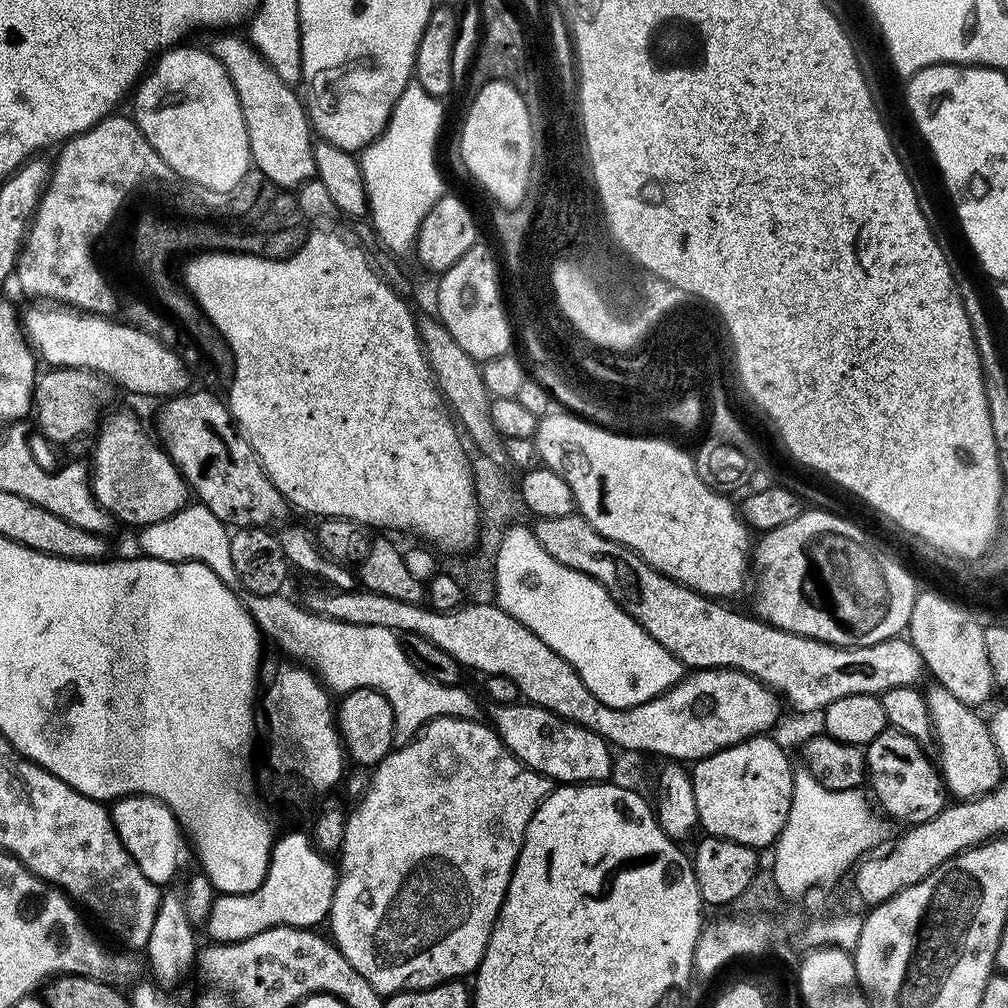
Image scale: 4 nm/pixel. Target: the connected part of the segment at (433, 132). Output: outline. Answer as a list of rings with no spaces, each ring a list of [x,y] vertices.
[[[409,83],[408,87],[405,88],[404,93],[398,98],[398,102],[394,106],[392,111],[392,117],[388,119],[388,125],[385,126],[383,132],[368,145],[367,148],[363,149],[359,153],[358,159],[360,161],[360,169],[362,170],[362,178],[364,179],[364,185],[366,186],[366,194],[368,195],[368,210],[370,213],[370,225],[373,231],[376,232],[377,241],[381,245],[383,243],[390,251],[396,256],[404,256],[413,251],[416,247],[416,235],[418,230],[422,226],[422,222],[426,218],[426,214],[433,206],[440,201],[440,197],[445,195],[446,188],[444,188],[444,180],[440,177],[440,168],[436,165],[436,139],[440,136],[440,127],[444,124],[444,108],[439,99],[430,94],[426,94],[426,90],[422,90],[422,86],[418,83]]]

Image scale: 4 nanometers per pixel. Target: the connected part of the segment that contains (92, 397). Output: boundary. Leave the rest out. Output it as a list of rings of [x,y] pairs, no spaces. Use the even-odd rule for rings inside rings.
[[[52,366],[44,371],[37,375],[34,397],[34,417],[36,416],[41,434],[56,444],[68,444],[71,440],[86,435],[88,431],[91,433],[102,419],[101,413],[96,411],[99,410],[100,399],[104,396],[104,377],[98,372],[88,371],[87,368]]]

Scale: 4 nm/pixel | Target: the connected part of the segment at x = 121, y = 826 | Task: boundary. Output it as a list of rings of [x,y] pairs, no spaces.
[[[123,796],[111,805],[110,811],[114,830],[130,858],[138,862],[138,870],[142,870],[142,874],[146,874],[150,882],[167,886],[180,868],[184,844],[186,848],[186,836],[176,820],[176,815],[152,796]]]

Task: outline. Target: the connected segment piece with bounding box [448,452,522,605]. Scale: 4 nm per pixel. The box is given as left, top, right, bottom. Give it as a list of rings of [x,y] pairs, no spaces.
[[[477,453],[471,457],[472,477],[474,478],[476,500],[479,502],[481,514],[481,532],[477,536],[477,547],[471,553],[455,557],[454,566],[449,567],[451,577],[461,586],[465,597],[474,604],[490,605],[496,601],[497,586],[495,570],[498,550],[502,546],[502,538],[509,526],[515,521],[514,516],[521,510],[515,489],[506,487],[506,478],[497,464],[495,457]]]

